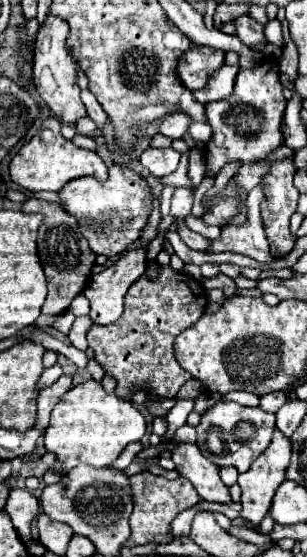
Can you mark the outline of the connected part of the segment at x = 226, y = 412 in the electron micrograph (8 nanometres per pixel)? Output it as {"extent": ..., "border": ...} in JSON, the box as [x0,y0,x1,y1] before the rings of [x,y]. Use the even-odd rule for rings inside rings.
{"extent":[196,402,276,472],"border":[[[220,402],[220,404],[212,406],[210,410],[206,410],[202,414],[200,424],[196,426],[196,432],[198,432],[196,446],[214,464],[218,464],[218,466],[234,466],[238,472],[246,472],[250,468],[250,464],[254,462],[254,458],[258,458],[258,454],[262,454],[266,450],[266,446],[270,444],[270,434],[272,434],[272,428],[274,428],[274,420],[276,420],[276,416],[264,412],[262,408],[246,408],[246,406],[240,406],[236,402]],[[242,428],[246,428],[246,432],[242,432]],[[212,430],[220,430],[224,434],[222,442],[226,446],[222,446],[220,454],[214,454],[206,446],[208,434]]]}

